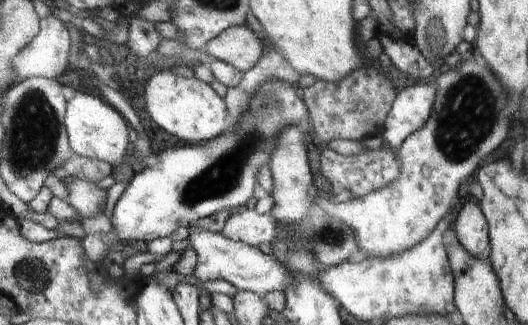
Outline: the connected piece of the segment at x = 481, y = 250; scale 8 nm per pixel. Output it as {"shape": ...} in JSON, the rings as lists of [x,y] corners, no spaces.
{"shape":[[[466,202],[454,222],[458,242],[472,256],[486,260],[490,254],[489,226],[478,204]]]}

